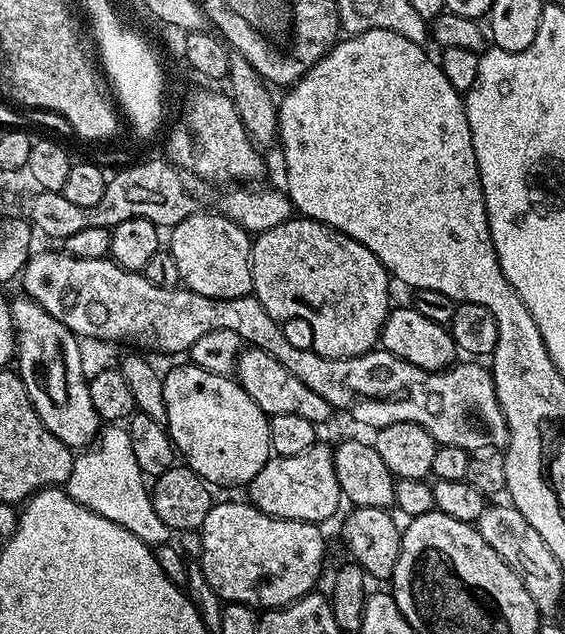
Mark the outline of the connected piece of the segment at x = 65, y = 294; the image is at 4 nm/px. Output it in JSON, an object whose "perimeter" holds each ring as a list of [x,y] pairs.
{"perimeter":[[[42,250],[31,253],[23,267],[20,275],[20,283],[24,289],[25,297],[31,298],[36,304],[40,304],[40,308],[44,308],[44,312],[48,312],[48,316],[56,316],[56,320],[60,320],[60,324],[64,324],[64,328],[68,328],[74,334],[78,335],[79,339],[87,340],[86,338],[99,338],[102,342],[140,342],[150,348],[159,350],[162,354],[182,354],[185,355],[192,348],[192,344],[196,344],[196,340],[200,340],[200,336],[204,336],[207,332],[216,332],[216,330],[229,330],[236,332],[236,336],[240,336],[246,346],[255,346],[264,352],[268,352],[268,356],[272,356],[272,360],[280,360],[280,364],[284,364],[284,368],[288,368],[288,372],[292,372],[292,376],[297,376],[299,380],[304,380],[304,384],[312,391],[321,396],[335,411],[343,410],[344,413],[350,414],[350,418],[354,422],[359,422],[362,426],[371,426],[371,431],[378,431],[388,424],[400,424],[407,422],[408,424],[420,424],[424,428],[428,428],[428,432],[433,436],[434,441],[439,446],[455,446],[456,448],[464,448],[465,450],[475,450],[476,448],[488,448],[496,446],[499,448],[505,447],[510,440],[508,432],[508,424],[504,412],[500,408],[500,400],[496,396],[496,388],[494,387],[494,376],[489,369],[486,370],[474,360],[462,360],[457,364],[448,366],[444,370],[425,370],[424,368],[416,368],[416,364],[408,364],[408,360],[400,360],[396,356],[392,356],[387,350],[375,348],[369,350],[367,354],[360,356],[352,356],[351,358],[325,358],[317,354],[312,348],[306,350],[302,346],[297,346],[284,331],[281,330],[279,319],[268,316],[268,312],[264,308],[264,304],[260,304],[260,300],[254,297],[253,293],[245,294],[244,296],[236,296],[235,298],[213,298],[212,296],[200,296],[200,292],[192,292],[185,288],[173,290],[172,288],[156,288],[156,284],[150,283],[141,272],[136,270],[125,270],[120,268],[120,264],[113,262],[108,256],[105,258],[97,258],[96,260],[84,260],[77,258],[71,254],[58,250]]]}

